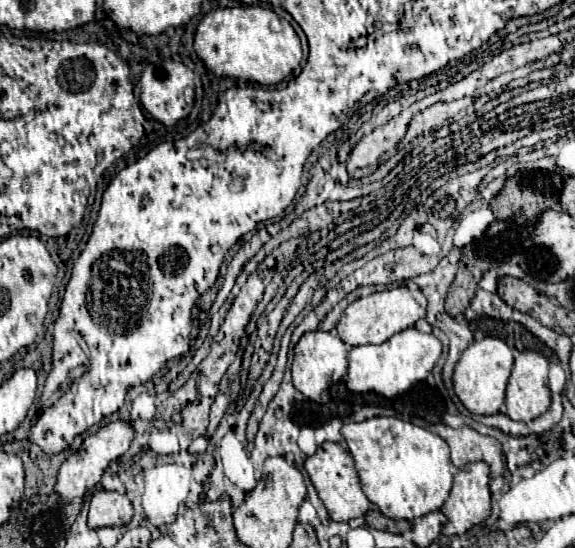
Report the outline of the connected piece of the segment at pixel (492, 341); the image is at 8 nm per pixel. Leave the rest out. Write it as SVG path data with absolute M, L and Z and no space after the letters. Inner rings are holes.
M483 335L475 339L473 344L461 354L455 366L455 374L453 374L455 394L471 414L497 414L501 412L501 406L505 402L505 388L511 370L513 370L511 348L499 338Z

